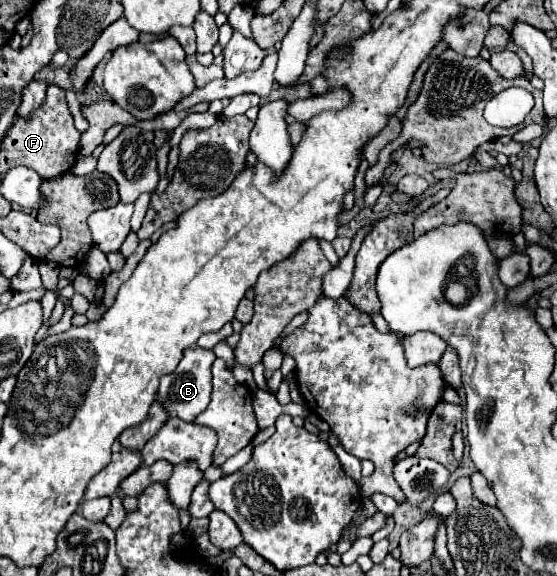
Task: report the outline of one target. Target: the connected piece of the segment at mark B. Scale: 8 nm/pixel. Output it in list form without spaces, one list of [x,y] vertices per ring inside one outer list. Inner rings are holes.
[[[190,347],[184,351],[182,361],[178,363],[176,371],[170,375],[164,375],[160,379],[160,387],[158,387],[158,401],[162,403],[162,407],[166,409],[168,415],[174,415],[182,421],[194,421],[196,415],[200,415],[208,403],[210,403],[210,391],[212,391],[212,361],[216,359],[216,355],[208,349],[200,349],[200,347]]]

